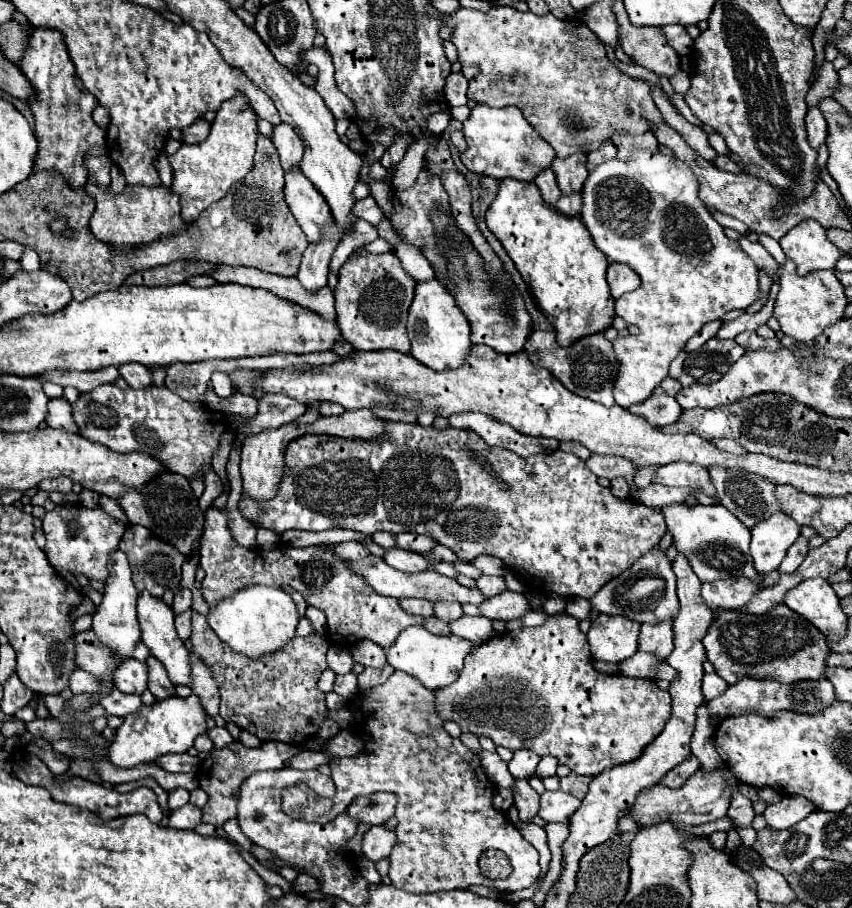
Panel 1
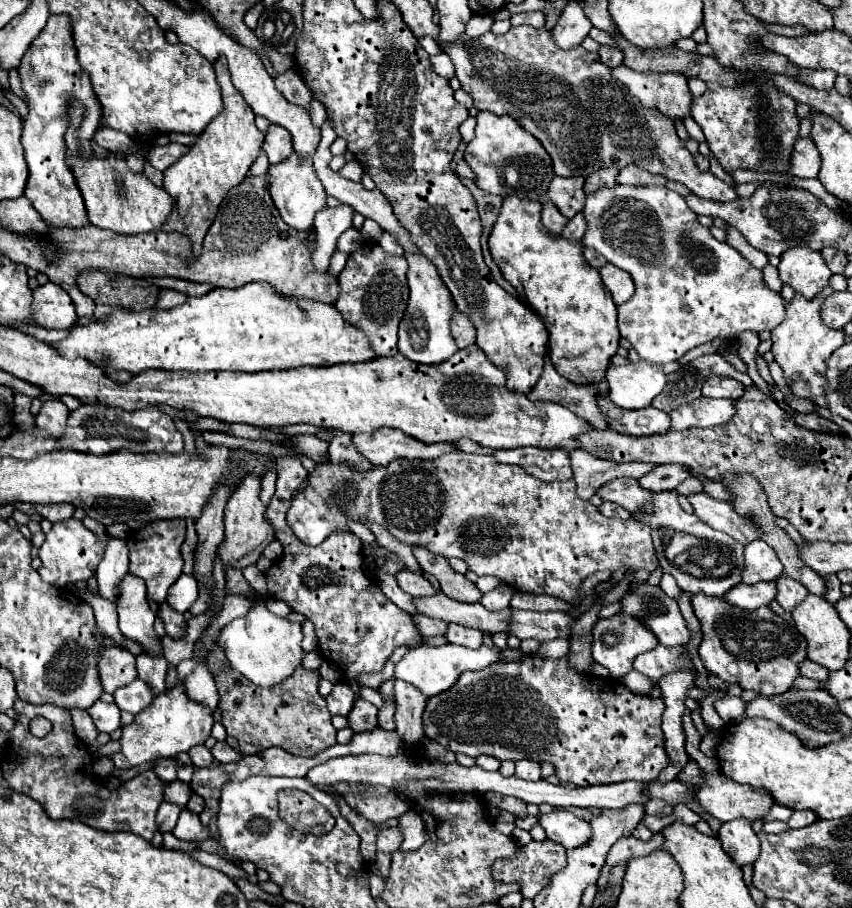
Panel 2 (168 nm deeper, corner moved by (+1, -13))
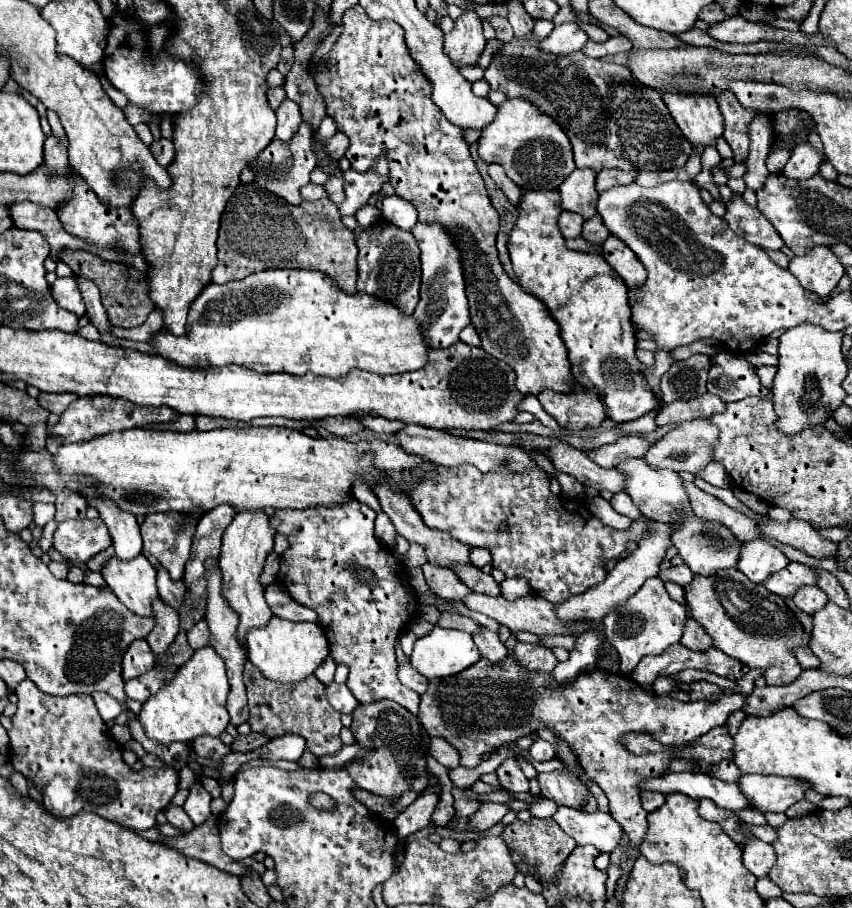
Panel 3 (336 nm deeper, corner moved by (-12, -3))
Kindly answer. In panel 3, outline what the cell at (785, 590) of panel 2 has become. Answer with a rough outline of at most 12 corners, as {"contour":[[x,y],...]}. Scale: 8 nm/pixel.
{"contour":[[802,585],[792,601],[812,615],[828,597],[816,585]]}

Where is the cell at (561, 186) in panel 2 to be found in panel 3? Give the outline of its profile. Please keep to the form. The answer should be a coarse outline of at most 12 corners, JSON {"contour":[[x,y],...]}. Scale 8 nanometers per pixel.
{"contour":[[596,171],[526,191],[508,249],[606,415],[662,403],[634,355],[628,287],[566,247],[562,207],[596,213]]}

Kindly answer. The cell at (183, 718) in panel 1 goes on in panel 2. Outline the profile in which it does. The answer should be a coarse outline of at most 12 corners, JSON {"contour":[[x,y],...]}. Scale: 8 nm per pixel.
{"contour":[[179,683],[123,727],[133,767],[175,757],[211,735],[213,711]]}

